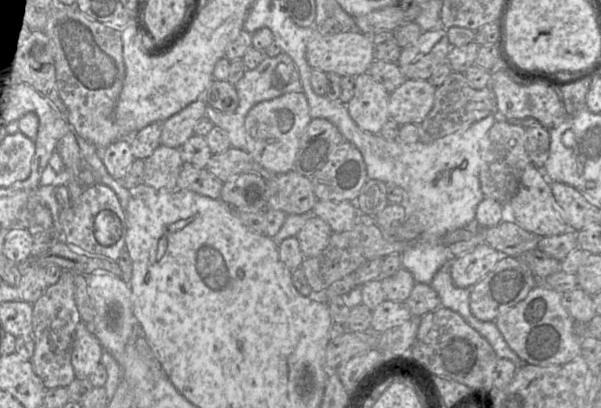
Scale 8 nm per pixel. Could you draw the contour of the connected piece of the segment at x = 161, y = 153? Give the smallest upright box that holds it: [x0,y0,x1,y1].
[143,144,184,191]

